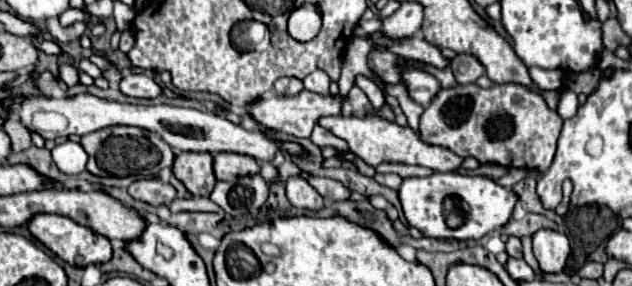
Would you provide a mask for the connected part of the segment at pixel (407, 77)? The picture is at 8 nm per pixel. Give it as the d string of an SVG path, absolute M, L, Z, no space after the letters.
M405 58L401 64L401 84L407 88L409 98L421 104L423 108L433 100L441 87L438 81L425 70L425 62Z

